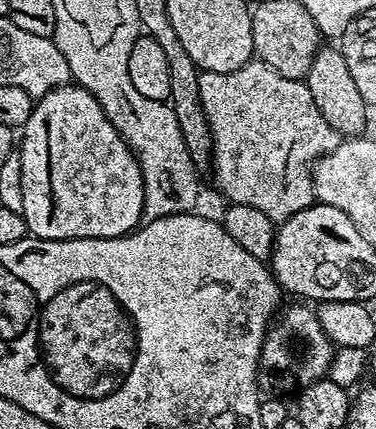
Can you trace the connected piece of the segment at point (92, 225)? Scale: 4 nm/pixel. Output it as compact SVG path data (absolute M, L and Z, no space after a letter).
M67 83L48 91L35 100L30 118L21 130L20 148L17 152L20 155L20 183L24 191L24 207L21 215L26 220L27 230L33 236L42 241L71 241L73 237L124 237L127 233L139 228L140 220L143 218L144 187L142 186L142 172L138 166L138 160L134 158L134 152L126 146L125 139L118 134L116 127L112 127L112 123L106 118L100 107L100 103L82 85Z

